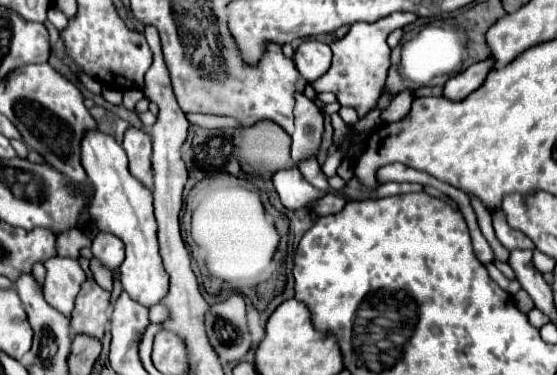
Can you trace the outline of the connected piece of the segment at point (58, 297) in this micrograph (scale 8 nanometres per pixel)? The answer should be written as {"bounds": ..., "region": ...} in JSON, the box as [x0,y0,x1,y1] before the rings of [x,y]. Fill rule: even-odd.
{"bounds":[43,257,87,317],"region":[[[53,257],[45,261],[45,269],[47,269],[47,279],[43,287],[45,301],[65,317],[71,317],[79,287],[87,279],[85,271],[81,269],[77,259],[69,257]]]}

